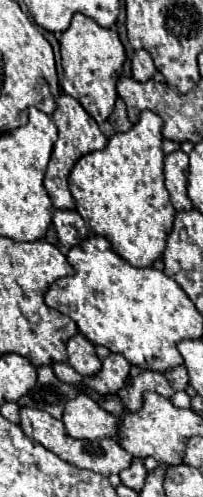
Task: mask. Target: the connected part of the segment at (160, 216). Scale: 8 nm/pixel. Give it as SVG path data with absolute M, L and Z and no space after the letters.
M143 111L135 127L127 133L115 133L105 149L83 155L69 173L75 211L87 221L93 233L105 237L133 267L151 267L161 259L175 219L163 179L161 127L163 119L159 115Z

